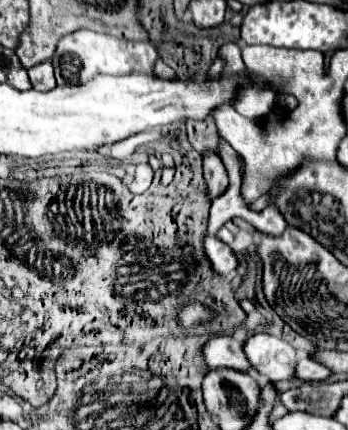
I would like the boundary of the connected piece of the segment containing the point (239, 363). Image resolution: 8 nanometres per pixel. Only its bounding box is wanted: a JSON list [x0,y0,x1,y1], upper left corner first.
[201,335,251,371]

